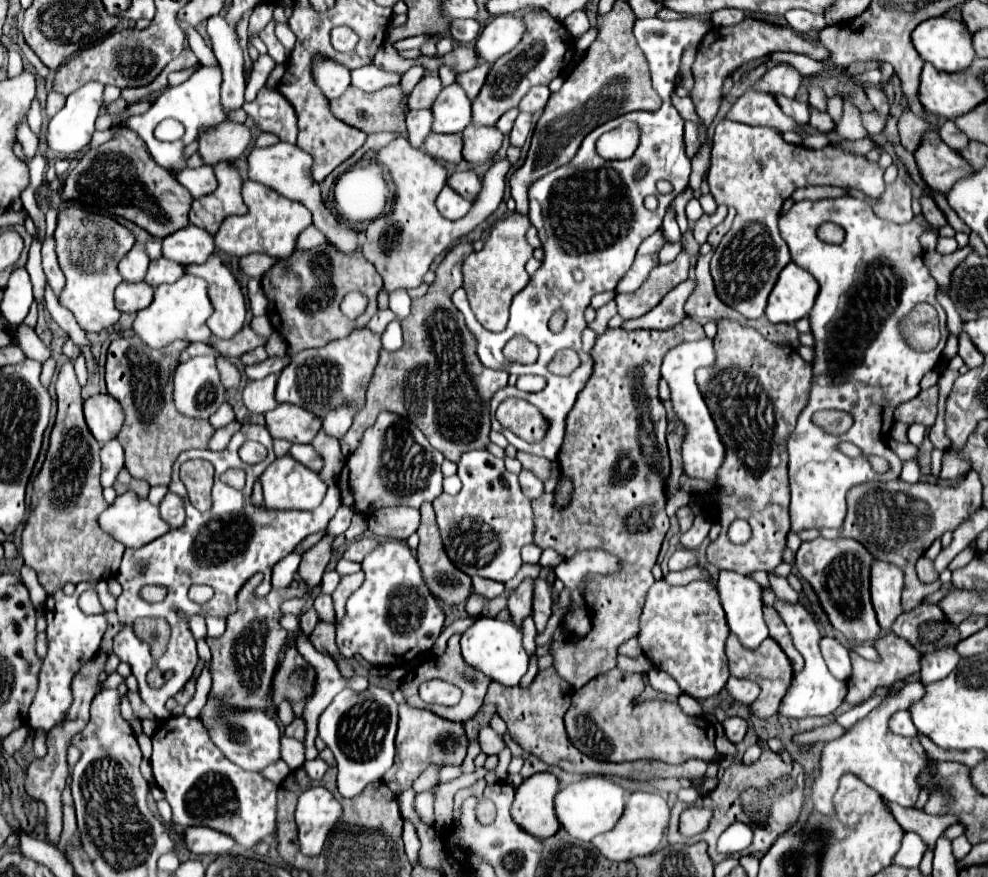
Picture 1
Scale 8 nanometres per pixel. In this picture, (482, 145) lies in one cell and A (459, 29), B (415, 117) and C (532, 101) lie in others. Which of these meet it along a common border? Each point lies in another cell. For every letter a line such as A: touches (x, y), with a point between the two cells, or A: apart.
A: apart
B: apart
C: apart

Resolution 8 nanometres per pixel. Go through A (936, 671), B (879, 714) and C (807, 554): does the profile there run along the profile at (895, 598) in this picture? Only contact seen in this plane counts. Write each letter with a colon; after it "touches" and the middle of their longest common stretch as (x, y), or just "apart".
A: apart
B: apart
C: touches (871, 599)

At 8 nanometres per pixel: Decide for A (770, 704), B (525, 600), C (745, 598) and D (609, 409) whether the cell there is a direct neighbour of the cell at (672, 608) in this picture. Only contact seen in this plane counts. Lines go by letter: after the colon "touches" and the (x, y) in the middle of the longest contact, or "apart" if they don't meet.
A: touches (726, 655)
B: apart
C: touches (723, 609)
D: touches (642, 608)

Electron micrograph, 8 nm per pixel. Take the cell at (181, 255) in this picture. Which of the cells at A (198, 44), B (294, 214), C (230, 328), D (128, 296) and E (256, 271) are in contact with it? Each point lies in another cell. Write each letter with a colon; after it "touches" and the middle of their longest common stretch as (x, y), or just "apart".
A: apart
B: touches (215, 243)
C: touches (201, 263)
D: apart
E: apart

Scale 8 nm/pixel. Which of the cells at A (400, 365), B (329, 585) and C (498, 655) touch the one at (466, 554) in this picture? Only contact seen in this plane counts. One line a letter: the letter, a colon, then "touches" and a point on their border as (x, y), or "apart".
A: touches (468, 451)
B: apart
C: apart

